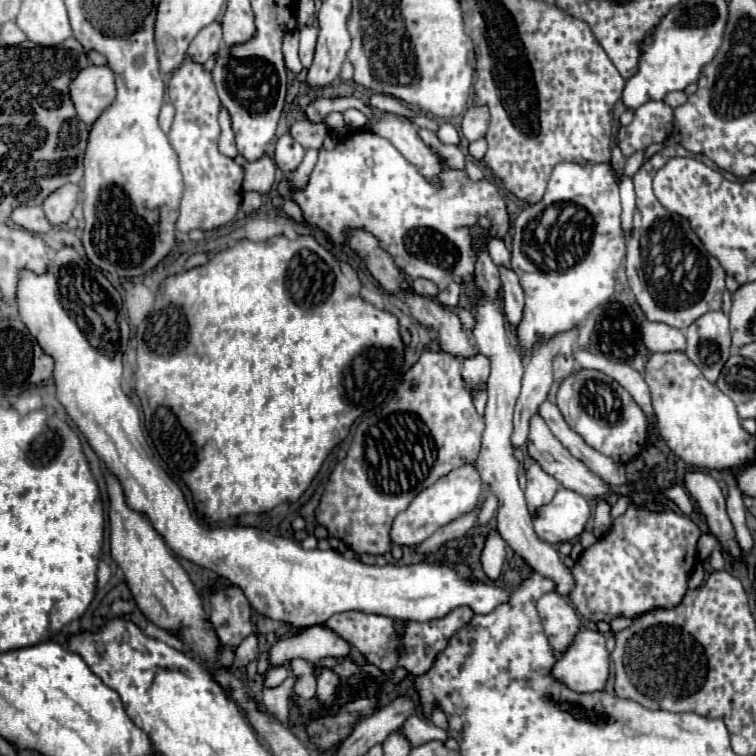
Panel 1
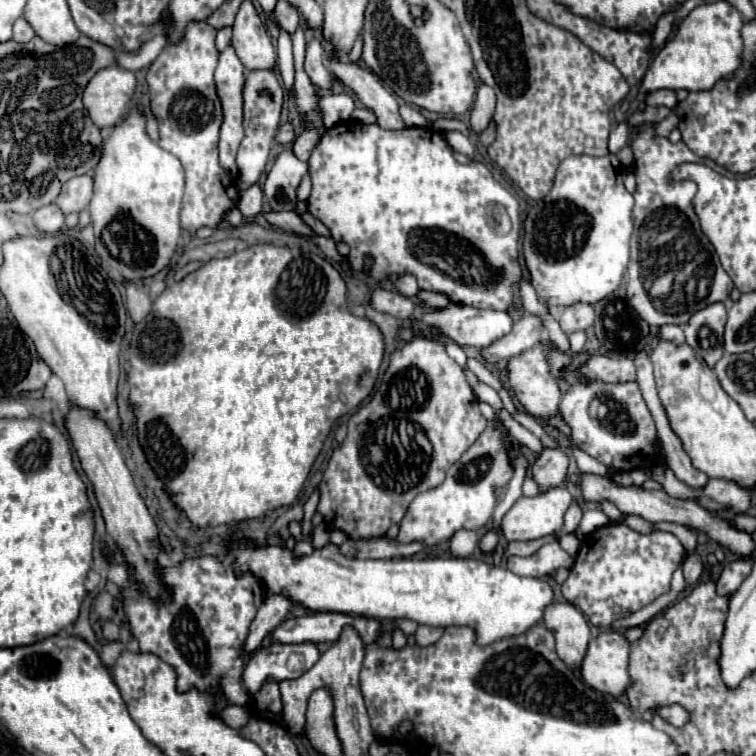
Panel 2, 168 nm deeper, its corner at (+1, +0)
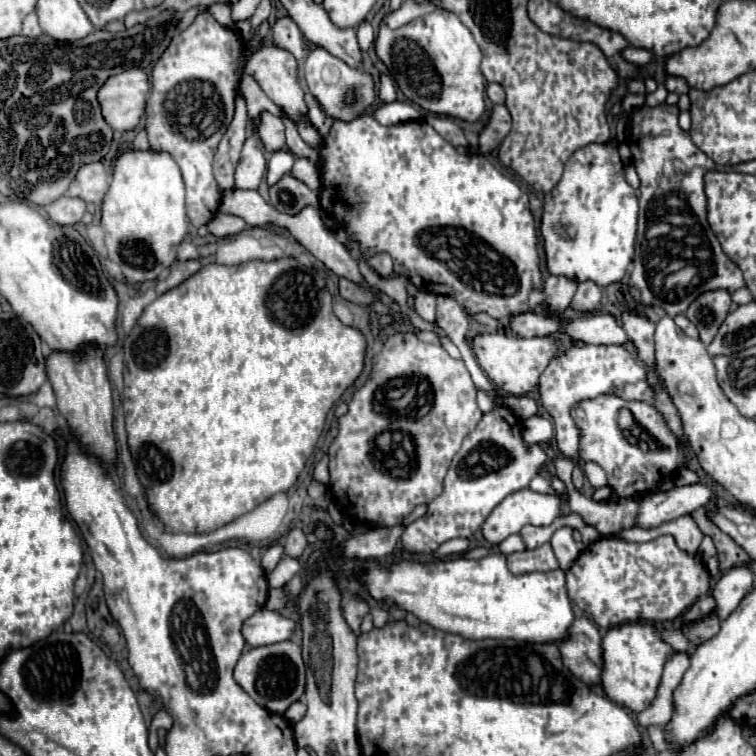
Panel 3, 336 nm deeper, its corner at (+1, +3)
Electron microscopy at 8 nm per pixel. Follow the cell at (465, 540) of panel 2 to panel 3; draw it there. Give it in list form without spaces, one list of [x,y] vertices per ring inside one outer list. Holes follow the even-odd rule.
[[[449,539],[439,545],[435,551],[435,559],[447,559],[447,557],[457,557],[467,551],[467,539]]]

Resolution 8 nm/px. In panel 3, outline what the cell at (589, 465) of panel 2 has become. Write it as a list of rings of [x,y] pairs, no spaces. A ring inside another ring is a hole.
[[[585,463],[585,465],[583,465],[583,471],[585,471],[585,477],[589,479],[589,483],[591,483],[595,489],[599,489],[599,487],[603,487],[603,485],[607,483],[605,471],[603,471],[597,463]]]

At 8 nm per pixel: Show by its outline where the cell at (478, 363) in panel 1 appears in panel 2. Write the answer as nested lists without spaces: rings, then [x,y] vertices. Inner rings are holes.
[[[523,314],[521,320],[515,322],[515,326],[509,334],[495,340],[487,348],[481,348],[481,358],[487,362],[487,366],[493,366],[501,360],[519,356],[521,352],[535,348],[537,342],[541,340],[541,336],[543,336],[541,320],[533,314]]]

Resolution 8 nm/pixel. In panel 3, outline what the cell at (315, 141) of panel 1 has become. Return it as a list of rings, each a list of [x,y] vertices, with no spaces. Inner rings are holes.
[[[261,111],[259,129],[257,135],[265,147],[265,151],[275,153],[285,147],[285,125],[283,119],[277,115],[271,115],[269,111]]]

